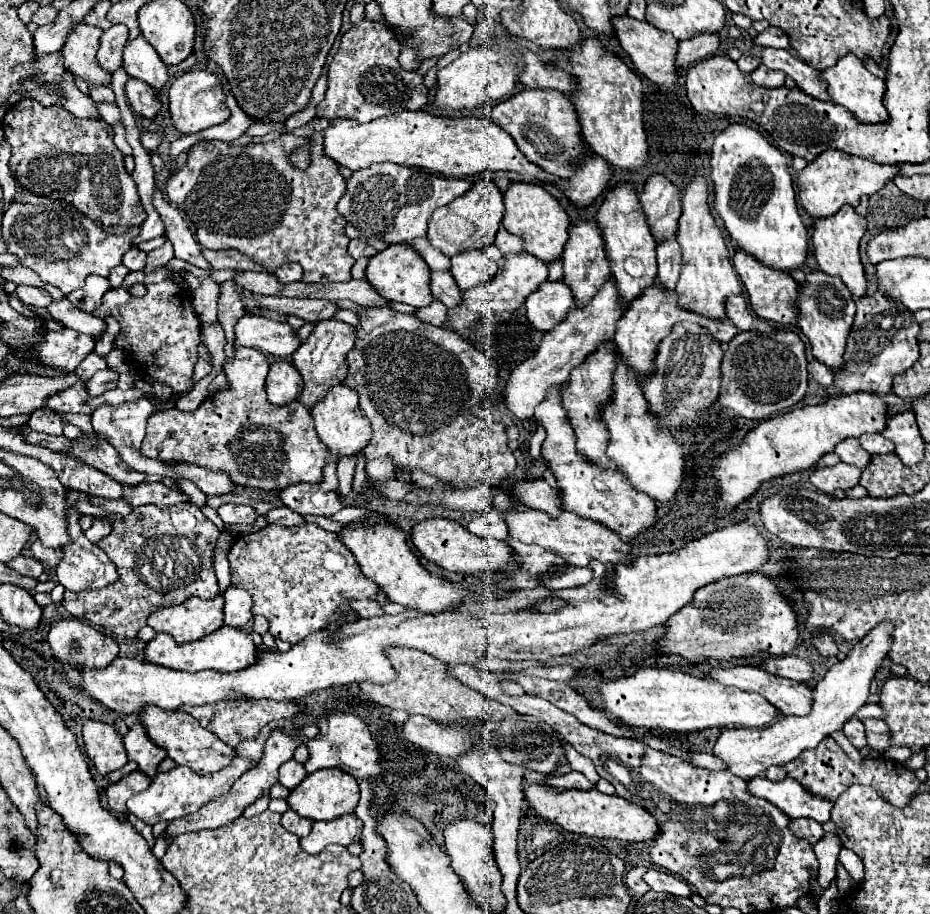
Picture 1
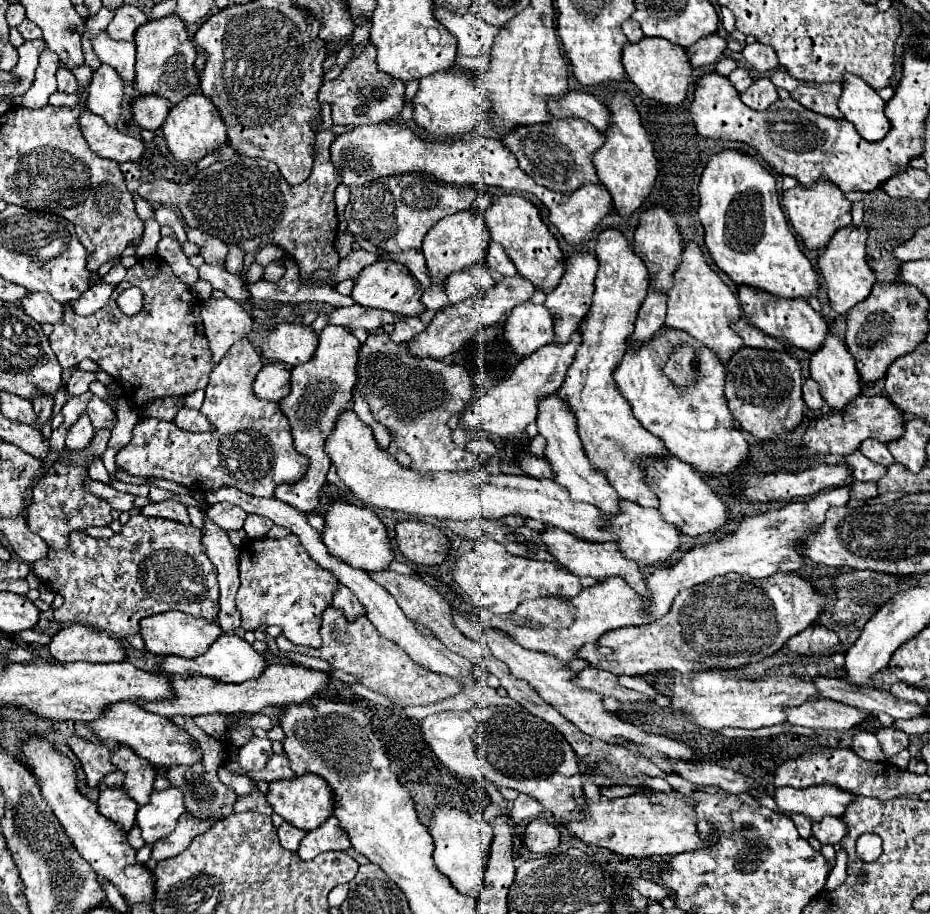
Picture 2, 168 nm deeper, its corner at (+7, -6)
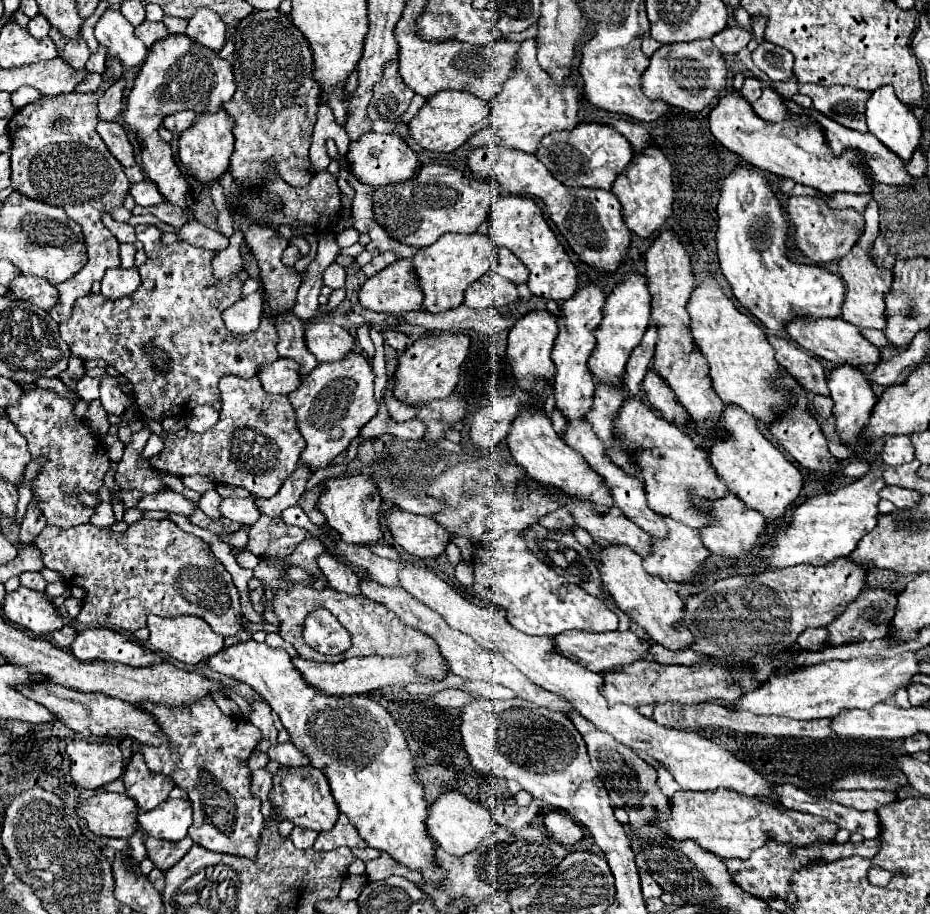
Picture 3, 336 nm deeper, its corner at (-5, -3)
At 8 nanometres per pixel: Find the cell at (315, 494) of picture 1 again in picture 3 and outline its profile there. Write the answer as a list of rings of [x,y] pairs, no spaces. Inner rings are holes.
[[[349,354],[349,358],[319,364],[309,376],[303,378],[301,386],[289,394],[289,400],[297,412],[297,426],[307,442],[301,454],[301,462],[311,468],[327,468],[329,462],[347,450],[353,438],[359,436],[361,428],[377,414],[377,402],[373,396],[375,374],[371,364],[361,354]]]

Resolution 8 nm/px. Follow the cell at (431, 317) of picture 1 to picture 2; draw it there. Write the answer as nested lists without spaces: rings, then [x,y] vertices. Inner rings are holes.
[[[403,317],[395,323],[395,329],[391,333],[391,339],[401,343],[401,341],[411,341],[413,337],[417,337],[427,325],[423,323],[421,317]]]

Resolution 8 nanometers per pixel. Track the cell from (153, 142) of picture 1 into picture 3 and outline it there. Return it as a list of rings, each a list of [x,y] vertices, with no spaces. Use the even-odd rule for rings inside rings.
[[[99,122],[97,132],[103,138],[103,142],[107,144],[109,152],[121,162],[123,168],[129,168],[135,164],[133,148],[127,140],[127,132],[123,130],[123,126],[119,122]]]

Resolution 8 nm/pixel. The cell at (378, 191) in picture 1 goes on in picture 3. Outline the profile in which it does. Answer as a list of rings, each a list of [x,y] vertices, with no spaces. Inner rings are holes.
[[[425,166],[419,176],[397,186],[375,190],[375,218],[383,230],[415,248],[425,248],[447,232],[473,234],[489,218],[497,188],[489,180],[467,176],[447,166]]]

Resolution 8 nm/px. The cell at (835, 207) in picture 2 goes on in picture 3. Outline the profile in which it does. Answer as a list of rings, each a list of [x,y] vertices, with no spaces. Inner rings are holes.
[[[795,196],[787,202],[787,216],[793,224],[793,244],[797,250],[813,260],[815,264],[827,264],[843,258],[853,244],[859,240],[865,220],[855,210],[831,210],[821,198],[815,196]]]

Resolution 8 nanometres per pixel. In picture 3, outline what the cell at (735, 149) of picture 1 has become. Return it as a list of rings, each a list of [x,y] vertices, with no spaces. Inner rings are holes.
[[[737,168],[723,180],[721,198],[717,204],[719,230],[717,230],[717,254],[721,272],[727,278],[733,296],[769,330],[783,332],[785,324],[795,318],[839,318],[845,298],[845,284],[839,276],[821,266],[805,266],[787,258],[787,222],[785,212],[777,196],[771,192],[767,180],[753,170]]]

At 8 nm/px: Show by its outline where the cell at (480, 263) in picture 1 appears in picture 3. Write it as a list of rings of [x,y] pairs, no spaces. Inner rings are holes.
[[[493,270],[485,274],[485,278],[481,278],[477,284],[469,286],[465,292],[465,306],[469,308],[497,308],[513,304],[517,300],[517,286]]]

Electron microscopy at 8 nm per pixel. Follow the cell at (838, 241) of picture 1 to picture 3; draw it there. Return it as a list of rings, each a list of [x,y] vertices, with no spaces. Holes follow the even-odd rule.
[[[871,200],[871,204],[867,204],[865,212],[865,230],[859,238],[859,242],[851,248],[851,252],[847,256],[843,256],[839,260],[839,276],[845,282],[845,304],[843,304],[843,320],[849,324],[855,324],[859,328],[875,328],[875,330],[885,330],[885,294],[891,292],[891,280],[893,274],[889,270],[881,270],[875,266],[875,262],[869,258],[869,250],[873,248],[875,236],[879,232],[879,212],[877,212],[877,204],[875,200]]]

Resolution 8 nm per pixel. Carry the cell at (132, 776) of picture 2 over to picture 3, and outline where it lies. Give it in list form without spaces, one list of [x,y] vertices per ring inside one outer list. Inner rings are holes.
[[[133,754],[129,766],[123,774],[123,782],[127,788],[127,796],[137,802],[137,808],[141,812],[153,810],[155,806],[165,802],[169,792],[175,786],[175,782],[169,776],[151,772],[145,766],[141,754]]]

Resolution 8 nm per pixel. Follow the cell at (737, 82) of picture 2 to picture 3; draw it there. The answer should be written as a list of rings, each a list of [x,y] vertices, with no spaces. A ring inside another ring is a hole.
[[[747,78],[743,88],[741,88],[741,96],[751,104],[761,96],[761,82],[757,78]]]

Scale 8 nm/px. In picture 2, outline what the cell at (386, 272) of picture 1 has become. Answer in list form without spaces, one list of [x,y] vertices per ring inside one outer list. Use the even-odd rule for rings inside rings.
[[[377,261],[369,267],[365,267],[353,287],[353,301],[357,305],[363,307],[373,307],[373,309],[385,309],[397,315],[423,315],[427,311],[427,307],[421,303],[421,295],[423,289],[421,285],[417,285],[417,279],[409,273],[409,269],[405,269],[405,265],[397,263],[397,261]]]

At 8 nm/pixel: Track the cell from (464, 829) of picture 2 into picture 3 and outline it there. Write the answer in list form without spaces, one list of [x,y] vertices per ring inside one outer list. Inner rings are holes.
[[[449,790],[449,792],[441,794],[429,806],[429,816],[425,820],[425,826],[427,826],[429,836],[433,840],[437,840],[449,854],[455,854],[455,856],[461,856],[461,854],[467,854],[469,850],[475,850],[495,830],[495,824],[491,820],[489,810],[485,810],[477,802],[469,800],[465,794],[461,794],[457,790]]]

